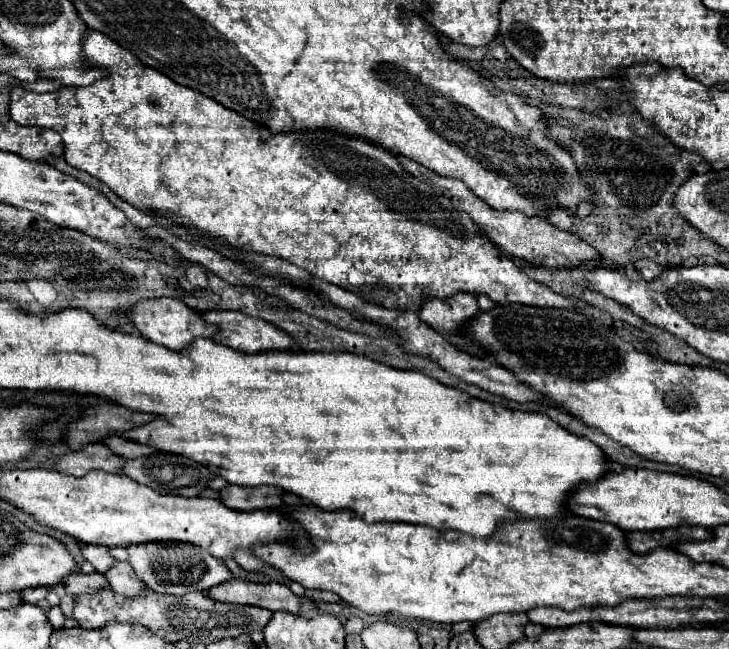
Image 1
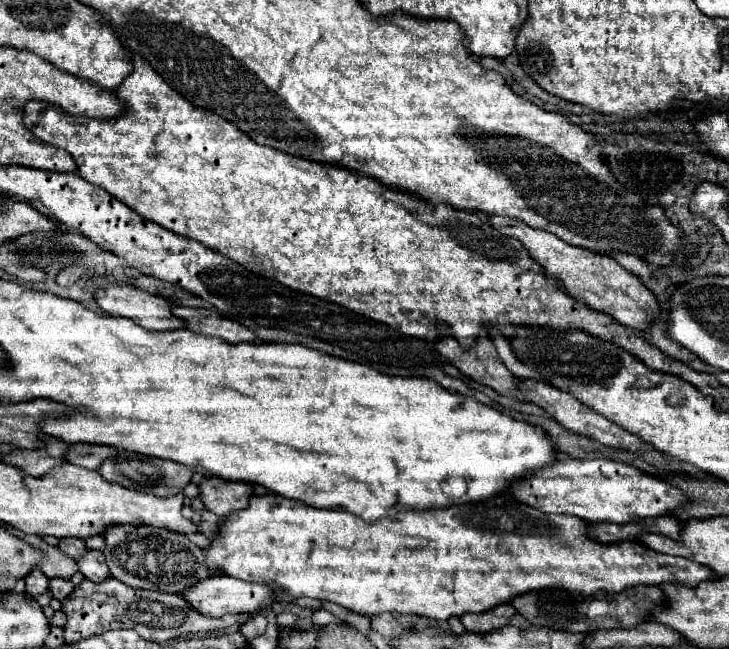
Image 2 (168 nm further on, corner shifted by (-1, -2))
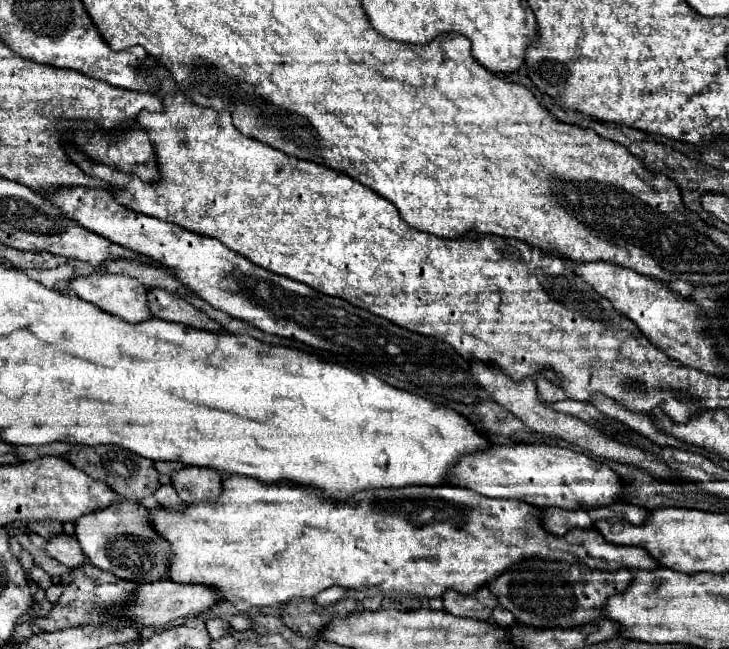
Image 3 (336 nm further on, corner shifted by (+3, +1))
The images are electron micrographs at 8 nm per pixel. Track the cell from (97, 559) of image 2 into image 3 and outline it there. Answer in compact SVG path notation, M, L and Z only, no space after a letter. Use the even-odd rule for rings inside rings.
M63 535L63 537L55 537L55 541L49 541L45 551L57 559L59 563L67 565L69 569L77 569L81 565L85 565L87 557L85 553L81 551L81 545L75 537L69 537L69 535Z

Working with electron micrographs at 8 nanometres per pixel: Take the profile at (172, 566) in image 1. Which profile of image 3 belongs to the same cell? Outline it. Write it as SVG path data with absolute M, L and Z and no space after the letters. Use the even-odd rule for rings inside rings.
M119 501L119 505L109 505L99 513L91 513L91 517L75 521L75 533L89 563L117 575L119 579L153 583L165 579L169 573L171 543L153 529L149 511L141 503Z

